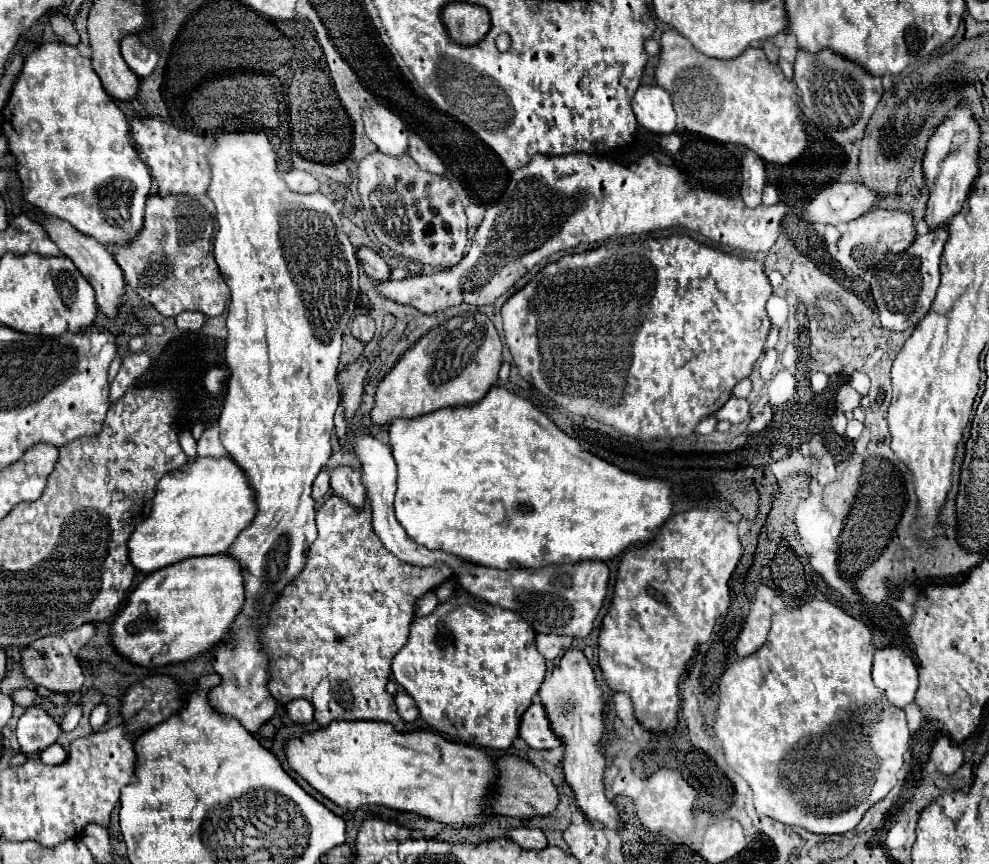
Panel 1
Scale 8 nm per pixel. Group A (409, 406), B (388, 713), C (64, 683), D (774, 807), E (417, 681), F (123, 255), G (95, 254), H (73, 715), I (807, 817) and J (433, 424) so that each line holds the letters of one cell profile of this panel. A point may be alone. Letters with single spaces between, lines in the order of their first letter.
A
B
C
D I
E
F
G
H
J

